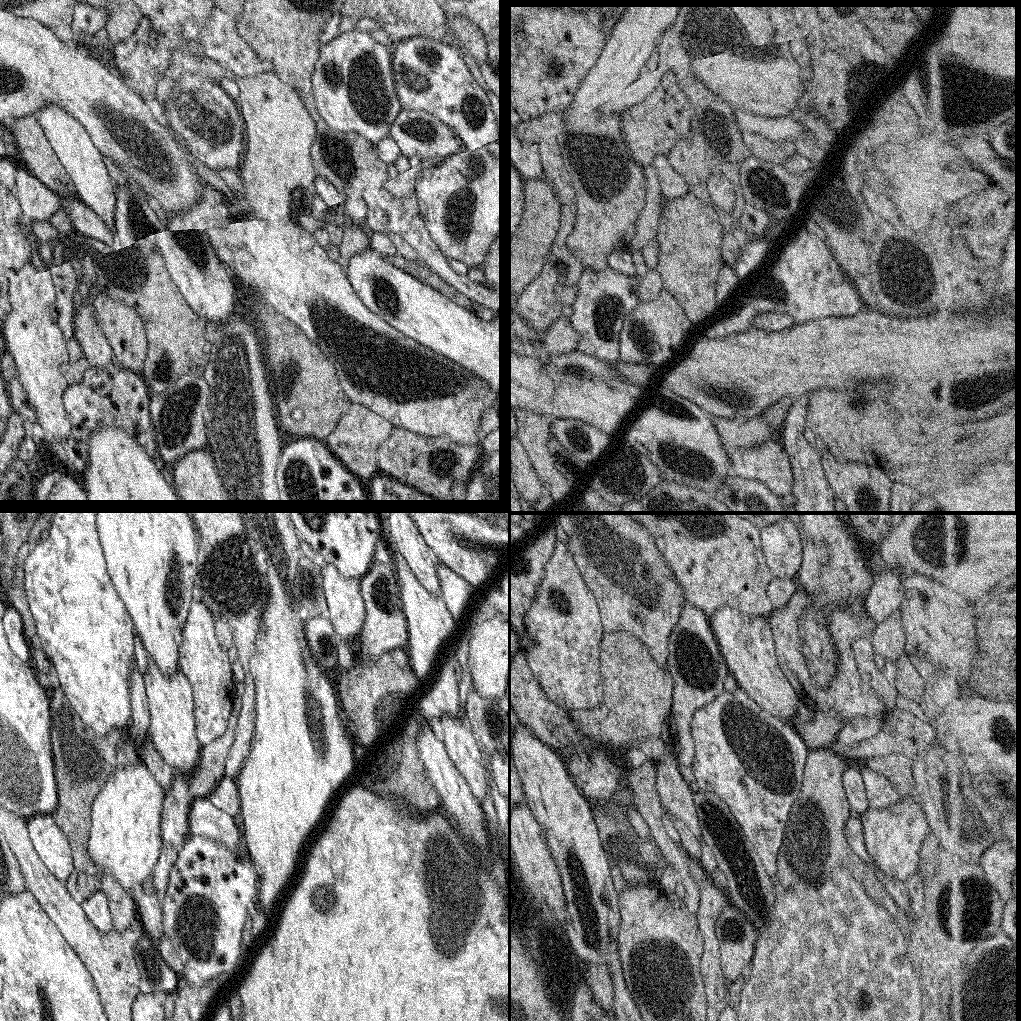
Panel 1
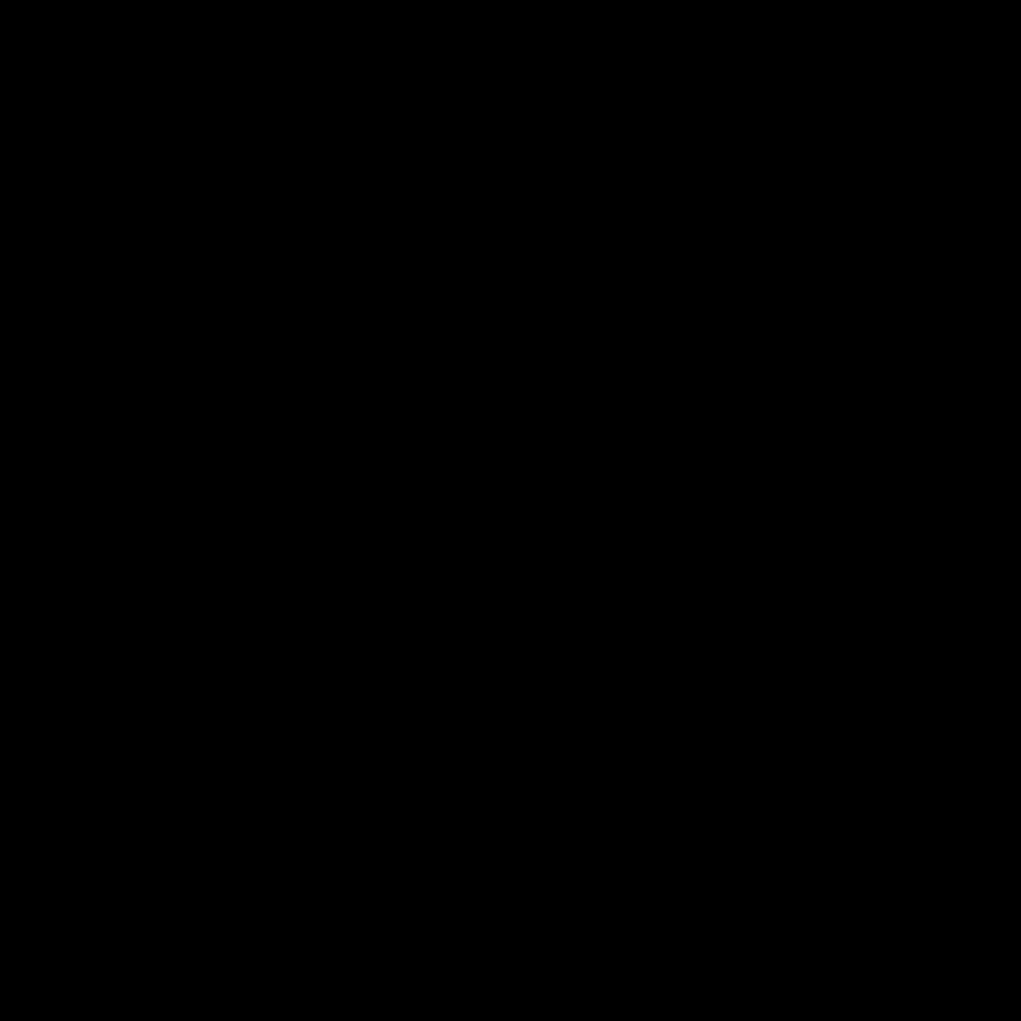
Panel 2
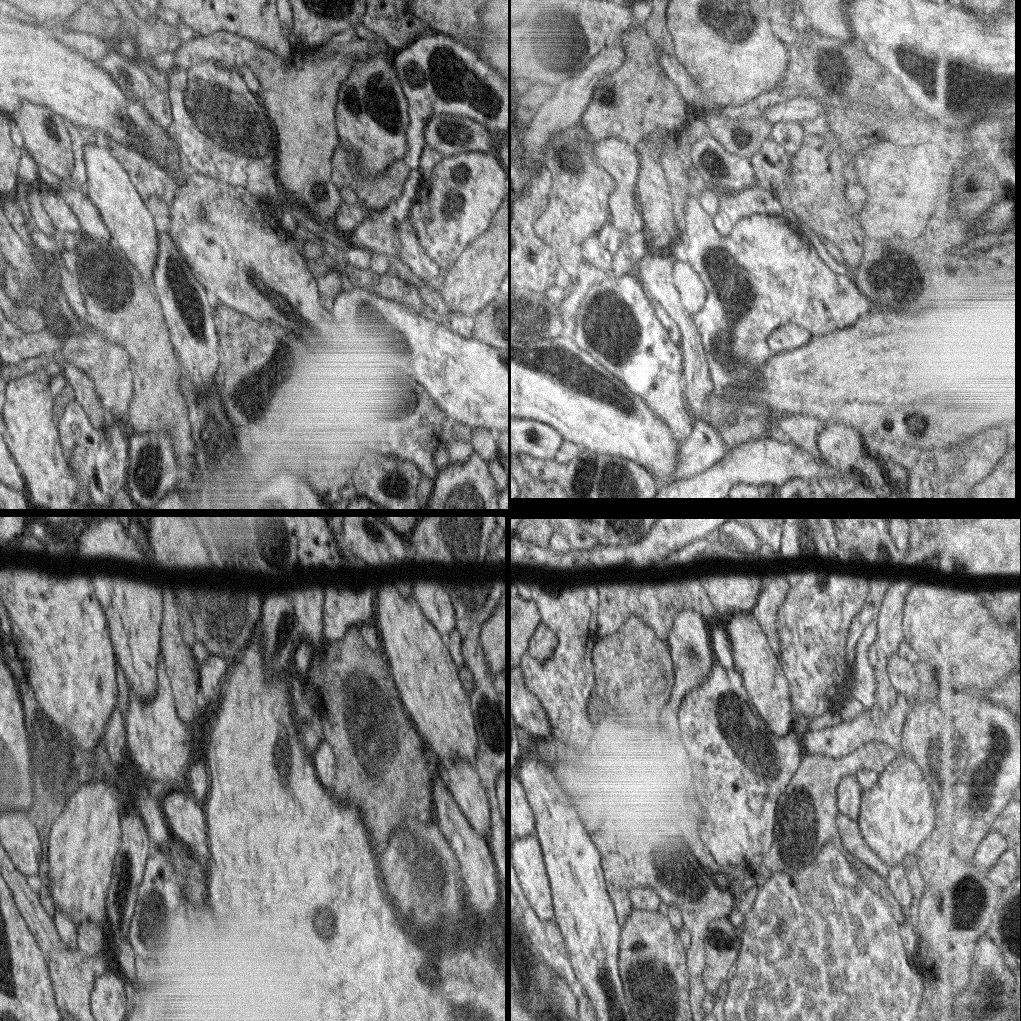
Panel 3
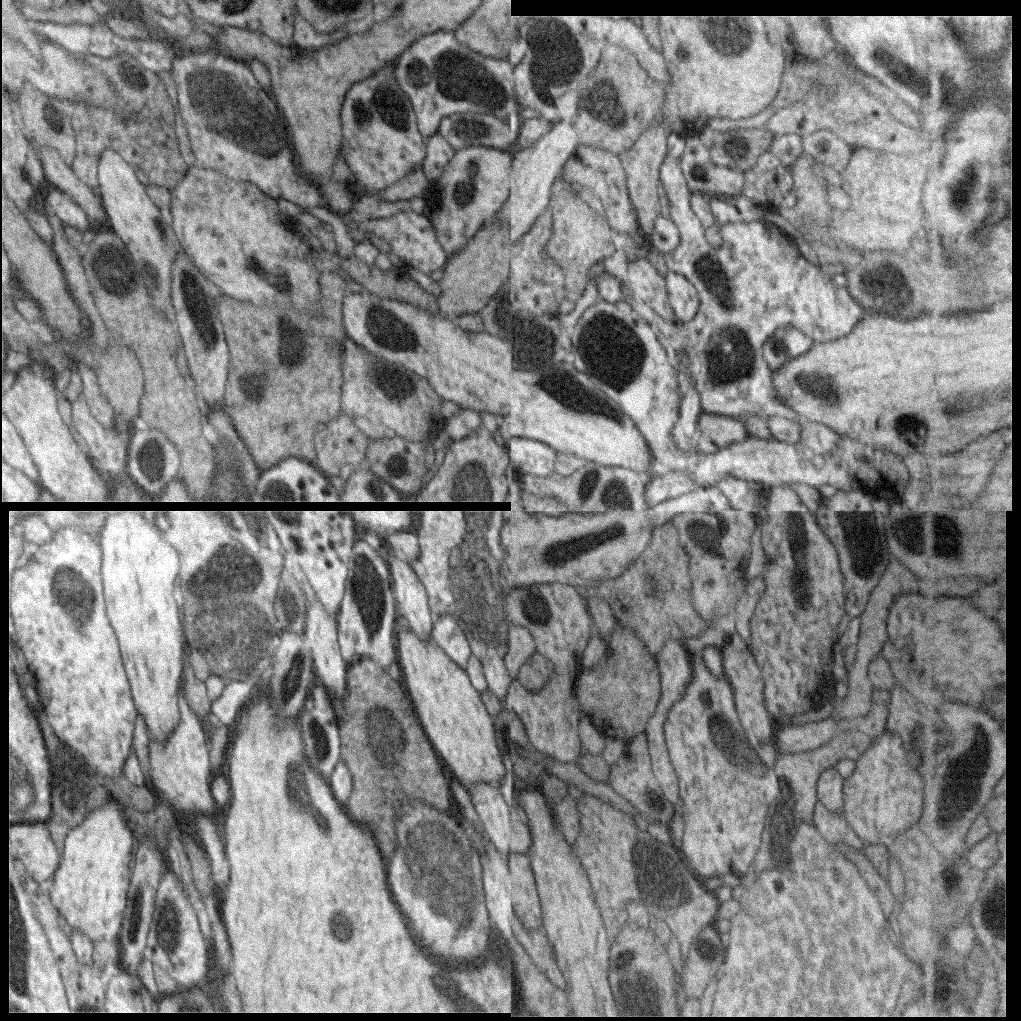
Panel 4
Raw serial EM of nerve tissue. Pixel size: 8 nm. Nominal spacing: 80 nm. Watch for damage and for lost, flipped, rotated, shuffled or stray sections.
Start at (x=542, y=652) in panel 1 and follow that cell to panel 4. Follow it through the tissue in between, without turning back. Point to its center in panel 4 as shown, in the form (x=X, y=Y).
(x=556, y=614)

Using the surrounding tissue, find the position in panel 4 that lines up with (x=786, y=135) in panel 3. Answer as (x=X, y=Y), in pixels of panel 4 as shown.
(x=780, y=146)

